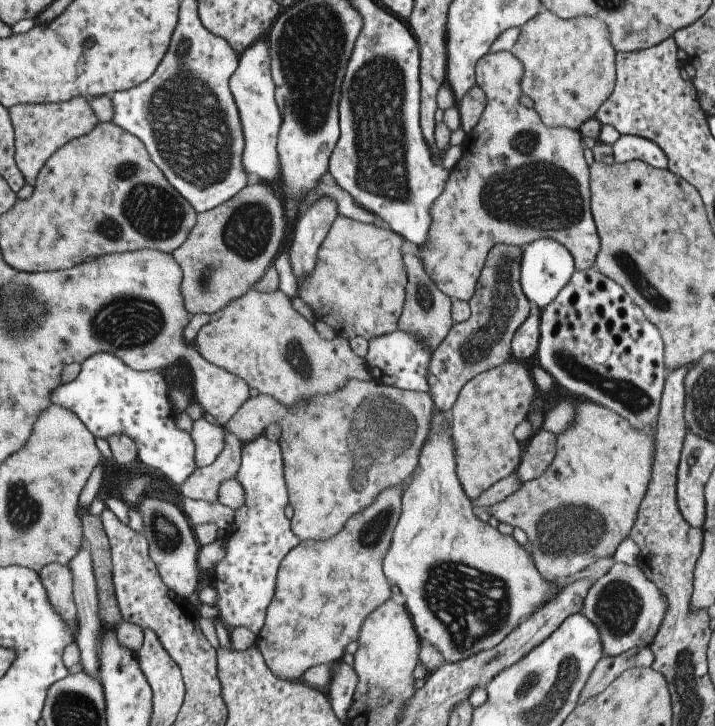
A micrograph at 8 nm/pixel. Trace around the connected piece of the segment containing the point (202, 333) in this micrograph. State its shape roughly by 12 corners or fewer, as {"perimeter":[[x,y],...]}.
{"perimeter":[[280,290],[198,331],[210,364],[287,407],[372,380]]}

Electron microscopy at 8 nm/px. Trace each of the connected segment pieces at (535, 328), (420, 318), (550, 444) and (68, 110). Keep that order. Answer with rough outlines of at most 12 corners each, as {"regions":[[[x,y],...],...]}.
{"regions":[[[539,306],[511,340],[512,357],[530,360],[539,347]],[[416,254],[407,272],[398,331],[432,351],[454,326],[452,299]],[[544,428],[528,439],[515,475],[522,483],[550,466],[556,435]],[[90,100],[14,105],[15,161],[32,186],[99,123]]]}

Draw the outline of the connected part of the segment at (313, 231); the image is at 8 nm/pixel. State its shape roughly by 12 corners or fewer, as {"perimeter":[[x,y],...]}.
{"perimeter":[[334,199],[315,200],[294,226],[297,282],[314,268],[319,244],[339,215]]}

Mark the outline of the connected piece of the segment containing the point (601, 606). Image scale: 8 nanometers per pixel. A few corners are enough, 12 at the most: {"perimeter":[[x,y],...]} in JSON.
{"perimeter":[[615,563],[581,612],[603,654],[648,647],[669,605],[639,564]]}

